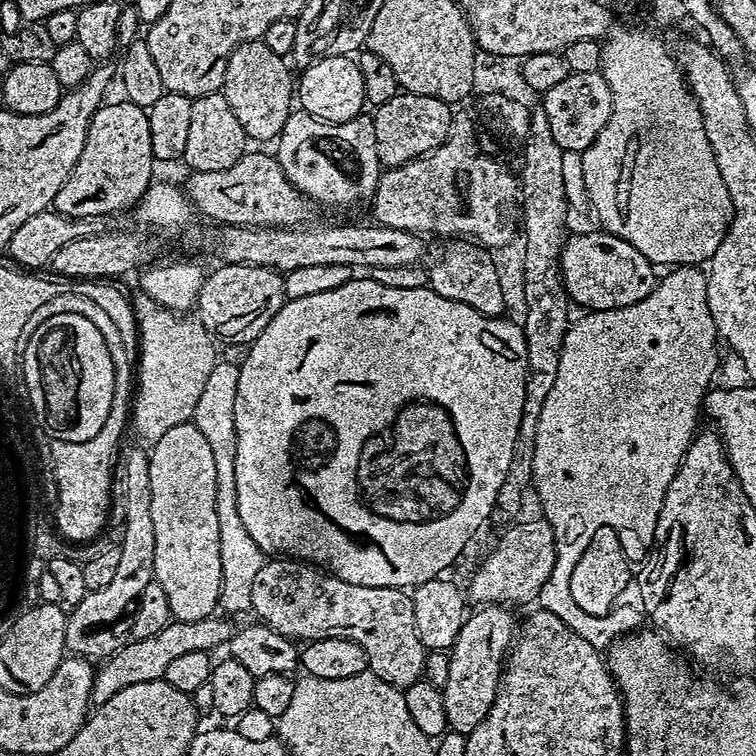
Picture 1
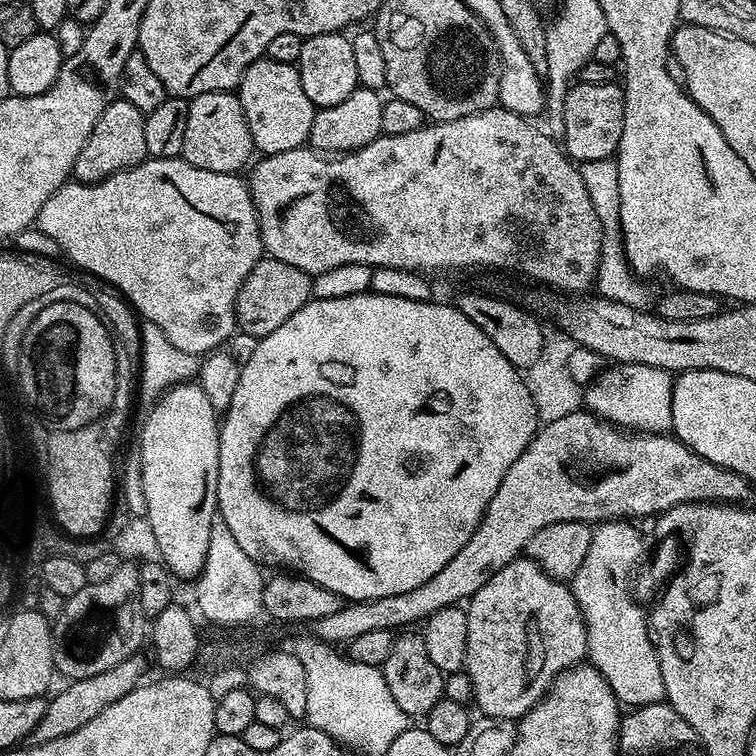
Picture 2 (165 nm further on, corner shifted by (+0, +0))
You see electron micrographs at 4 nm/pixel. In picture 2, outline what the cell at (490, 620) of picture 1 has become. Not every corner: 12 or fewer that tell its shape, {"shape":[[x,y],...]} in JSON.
{"shape":[[531,558],[467,601],[463,671],[519,721],[588,655],[585,609]]}

